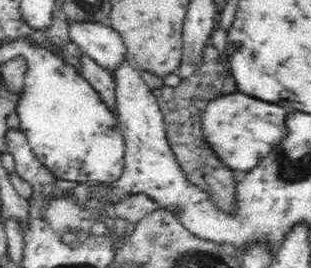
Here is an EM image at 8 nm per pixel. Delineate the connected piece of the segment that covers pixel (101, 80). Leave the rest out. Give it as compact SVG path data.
M82 54L79 58L84 79L99 93L110 111L116 111L116 84L110 71Z

